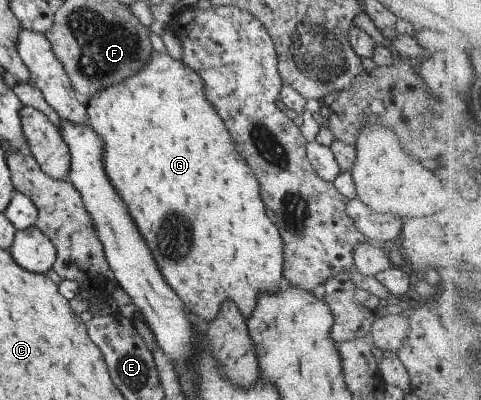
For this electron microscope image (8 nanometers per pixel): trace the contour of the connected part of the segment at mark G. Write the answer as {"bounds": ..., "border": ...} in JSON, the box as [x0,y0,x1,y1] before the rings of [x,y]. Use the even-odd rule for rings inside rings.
{"bounds":[86,51,283,325],"border":[[[151,51],[149,58],[143,67],[134,72],[126,79],[118,83],[102,88],[88,98],[86,108],[87,125],[91,127],[102,140],[102,165],[113,188],[127,205],[128,213],[135,223],[139,234],[145,240],[151,251],[151,256],[165,279],[165,282],[173,289],[179,297],[185,310],[197,318],[200,325],[215,318],[219,305],[229,299],[236,304],[240,313],[244,316],[250,315],[255,306],[259,291],[272,293],[283,284],[282,280],[282,240],[275,224],[271,223],[265,215],[266,207],[259,194],[259,183],[251,172],[248,164],[239,156],[235,145],[227,132],[221,117],[212,107],[212,104],[204,95],[204,82],[197,71],[189,68],[182,61],[177,61],[168,53]]]}

